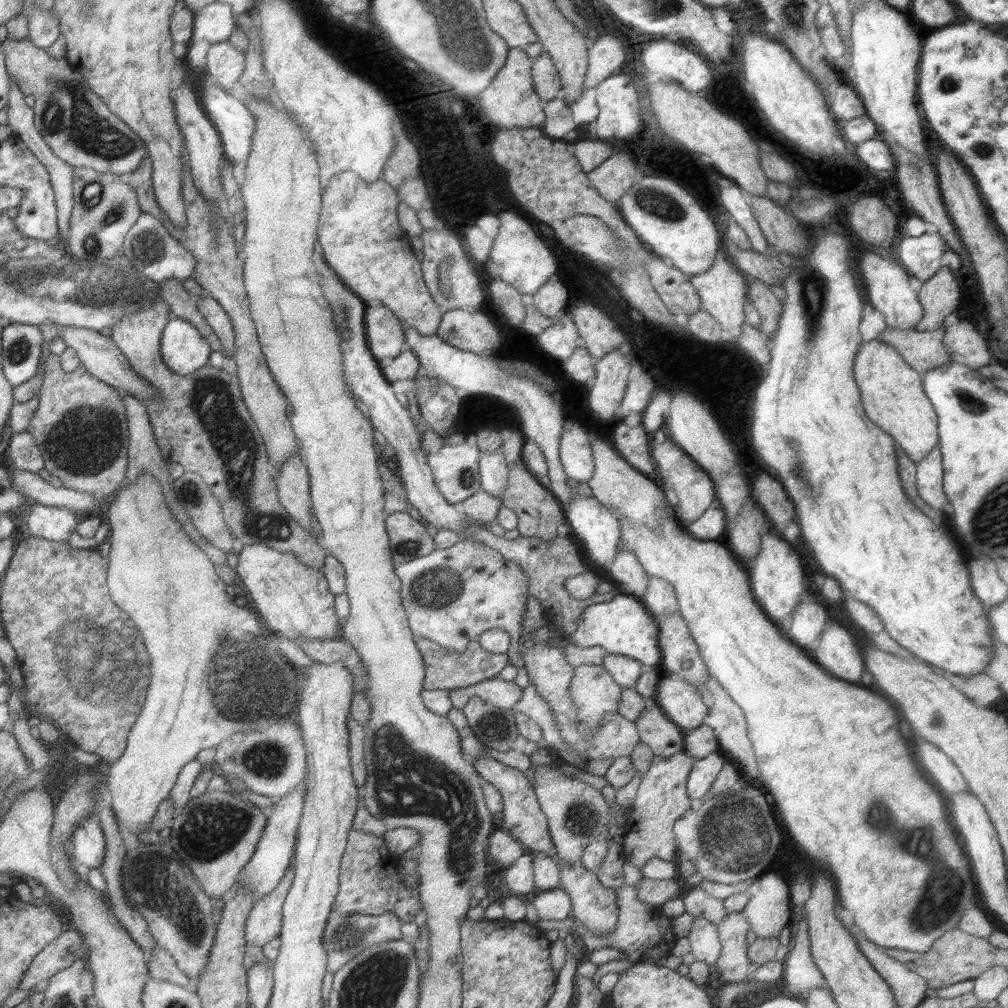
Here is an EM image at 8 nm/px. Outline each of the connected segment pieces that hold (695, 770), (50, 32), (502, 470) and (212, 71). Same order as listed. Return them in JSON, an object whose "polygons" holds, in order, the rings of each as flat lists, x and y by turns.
{"polygons":[[[713,752,713,754,697,760,687,778,687,796,691,800,707,798,707,792,713,786,715,778,719,776,721,768,723,768,723,758,719,756,719,752]],[[33,4,33,14,27,18,27,40,37,48,47,50,57,38,61,38,59,18,53,16,51,10,39,10,39,6]],[[503,452,481,454,479,474,481,474,481,490,501,500,509,484,509,466,505,462,505,454]],[[215,42,207,52,207,76,213,76,221,88,237,86,245,70,245,52,237,50,231,42]]]}

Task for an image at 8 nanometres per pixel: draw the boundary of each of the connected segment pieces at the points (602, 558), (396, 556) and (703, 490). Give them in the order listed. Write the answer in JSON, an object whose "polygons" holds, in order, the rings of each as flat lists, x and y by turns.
{"polygons":[[[575,488,573,490,573,500,569,502,569,506,565,506,565,522,571,526,575,538,583,544,587,558,599,566,599,568,607,568,611,564,611,560,617,558,619,554,619,542,621,542,621,526,619,520,615,518,615,514,601,506,599,500,595,500,585,488]],[[389,514,385,520,385,528,389,534,393,566,427,556,435,550,433,534,427,530,423,522,413,520,409,514]],[[665,440,661,446,651,448,651,456,657,464,659,478,665,480,677,496,677,506,671,508,671,514,675,516,677,522,691,522,693,524,707,508,717,504,715,480,711,480,711,476,695,460,691,460,681,448,677,448,671,440]]]}

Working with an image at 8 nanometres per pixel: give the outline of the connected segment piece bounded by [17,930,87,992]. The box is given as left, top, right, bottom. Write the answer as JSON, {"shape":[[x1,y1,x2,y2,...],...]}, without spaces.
{"shape":[[75,930,63,932,59,938,55,938,47,948,43,948,39,954,35,954,31,966,27,966,27,972,21,976,17,990,27,992,33,990,39,982,49,980,59,970,71,966,75,960,85,958,85,942,83,936]]}

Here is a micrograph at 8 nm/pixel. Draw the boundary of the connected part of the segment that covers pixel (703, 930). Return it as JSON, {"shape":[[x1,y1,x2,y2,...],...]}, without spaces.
{"shape":[[693,918,687,938,689,938,689,948,695,960,705,962,713,970,721,954,721,940,719,940,717,928,703,918]]}

